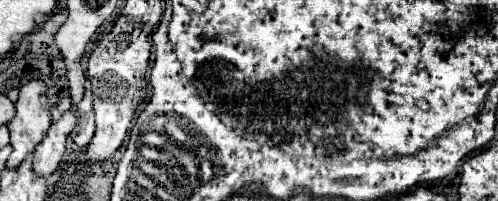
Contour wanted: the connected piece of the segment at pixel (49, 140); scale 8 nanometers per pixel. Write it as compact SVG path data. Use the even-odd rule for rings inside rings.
M65 112L55 124L51 124L49 132L45 134L43 142L37 146L37 150L33 154L33 172L35 172L35 176L47 178L57 170L57 166L61 164L63 154L65 154L67 136L73 132L75 122L77 122L75 114Z

